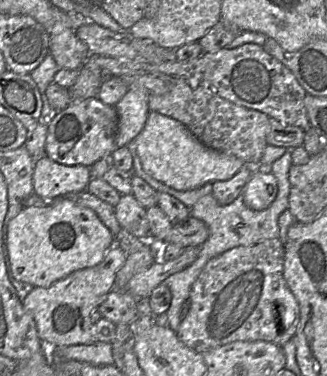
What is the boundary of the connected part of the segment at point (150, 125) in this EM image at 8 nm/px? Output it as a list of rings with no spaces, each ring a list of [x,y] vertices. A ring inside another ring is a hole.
[[[156,111],[149,112],[144,128],[132,141],[136,144],[143,170],[178,191],[228,180],[244,166],[241,159],[206,147],[181,122]]]

